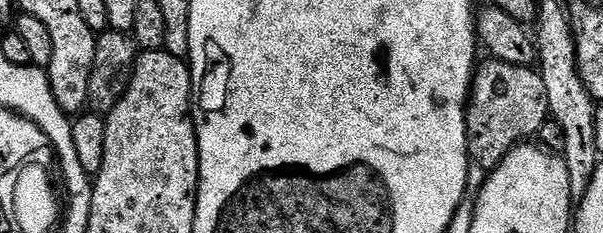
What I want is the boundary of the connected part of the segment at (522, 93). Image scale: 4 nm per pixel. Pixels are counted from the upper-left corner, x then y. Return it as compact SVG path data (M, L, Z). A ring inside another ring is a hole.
M492 59L482 60L473 74L473 85L469 88L469 103L465 106L470 162L486 171L497 169L499 163L503 163L505 156L516 145L536 138L539 127L543 127L543 123L550 120L550 117L547 87L543 87L543 79L536 68Z

